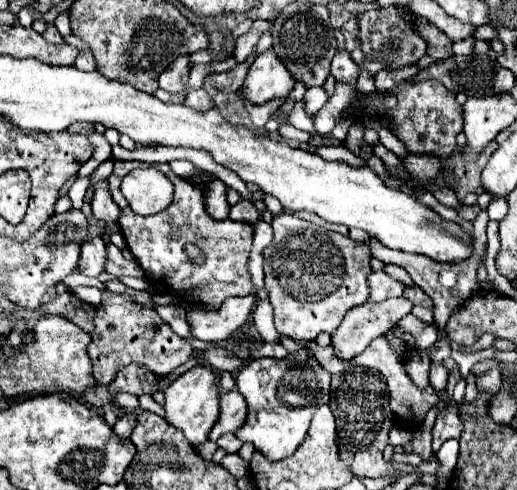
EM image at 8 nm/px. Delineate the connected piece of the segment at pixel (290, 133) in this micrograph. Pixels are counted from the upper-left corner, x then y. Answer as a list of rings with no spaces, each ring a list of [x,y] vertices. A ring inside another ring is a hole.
[[[289,123],[282,124],[282,126],[280,126],[278,129],[278,133],[283,138],[299,140],[300,142],[308,142],[312,138],[322,137],[317,133],[314,134],[314,133],[296,129]]]

